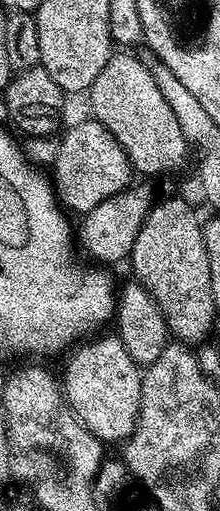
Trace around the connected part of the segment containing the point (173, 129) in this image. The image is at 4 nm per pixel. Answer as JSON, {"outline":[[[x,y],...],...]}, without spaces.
{"outline":[[[127,50],[116,51],[105,62],[105,70],[97,74],[93,86],[89,89],[91,96],[91,108],[94,119],[99,121],[117,142],[125,150],[129,158],[132,169],[136,173],[144,172],[147,176],[163,176],[166,172],[175,172],[187,160],[189,145],[185,134],[181,134],[181,126],[177,126],[177,118],[173,115],[173,110],[169,110],[169,102],[161,95],[161,89],[157,87],[157,82],[153,82],[153,74],[145,70],[145,66],[139,61],[138,55]]]}

